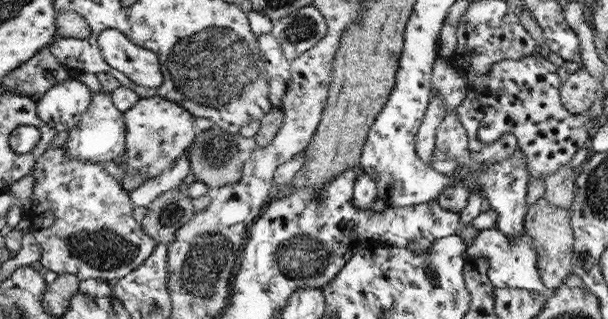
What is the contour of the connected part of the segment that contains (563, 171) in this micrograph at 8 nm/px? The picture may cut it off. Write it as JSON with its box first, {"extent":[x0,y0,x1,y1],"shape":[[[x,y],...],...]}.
{"extent":[544,164,576,208],"shape":[[[564,164],[544,181],[544,197],[553,206],[569,208],[574,199],[576,174],[571,165]]]}

